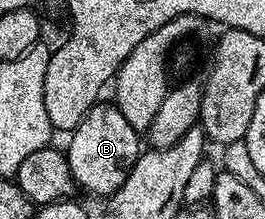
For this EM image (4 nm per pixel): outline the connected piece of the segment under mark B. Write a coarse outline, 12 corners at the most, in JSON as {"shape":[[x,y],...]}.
{"shape":[[116,104],[92,105],[67,156],[73,180],[108,198],[143,152]]}

